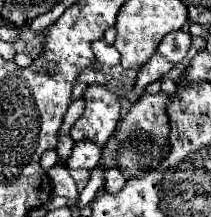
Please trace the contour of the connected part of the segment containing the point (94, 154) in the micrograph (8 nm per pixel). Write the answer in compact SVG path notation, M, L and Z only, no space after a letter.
M82 139L74 145L72 155L66 163L68 169L94 169L100 163L102 157L102 149L98 143L92 143L88 139Z

